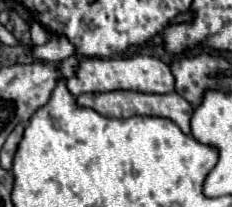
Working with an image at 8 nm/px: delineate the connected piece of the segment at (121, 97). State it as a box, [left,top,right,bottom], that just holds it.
[76,91,194,135]

